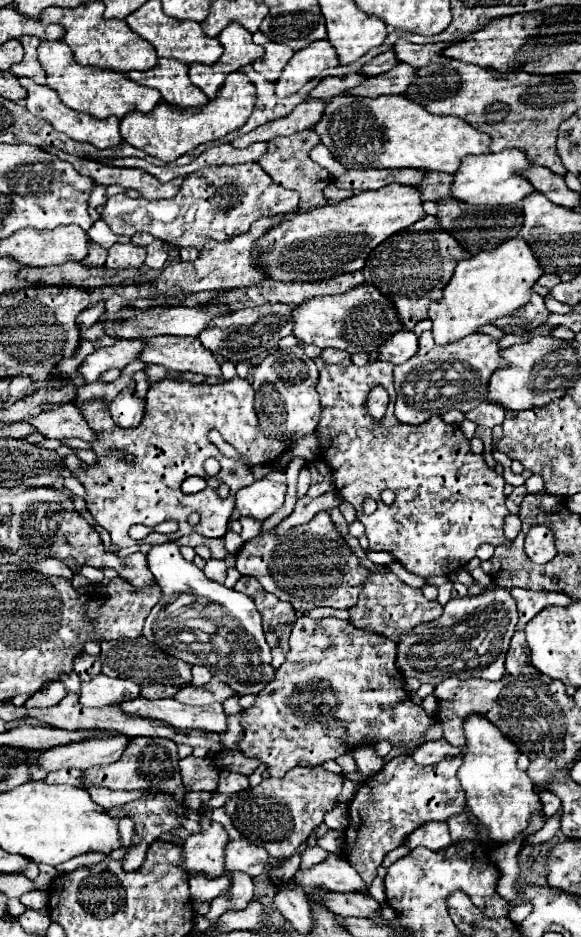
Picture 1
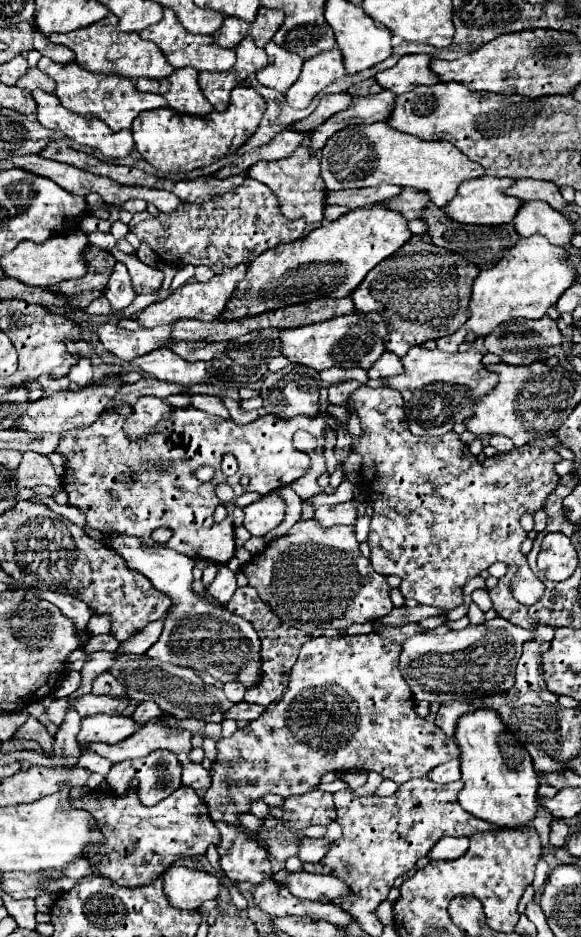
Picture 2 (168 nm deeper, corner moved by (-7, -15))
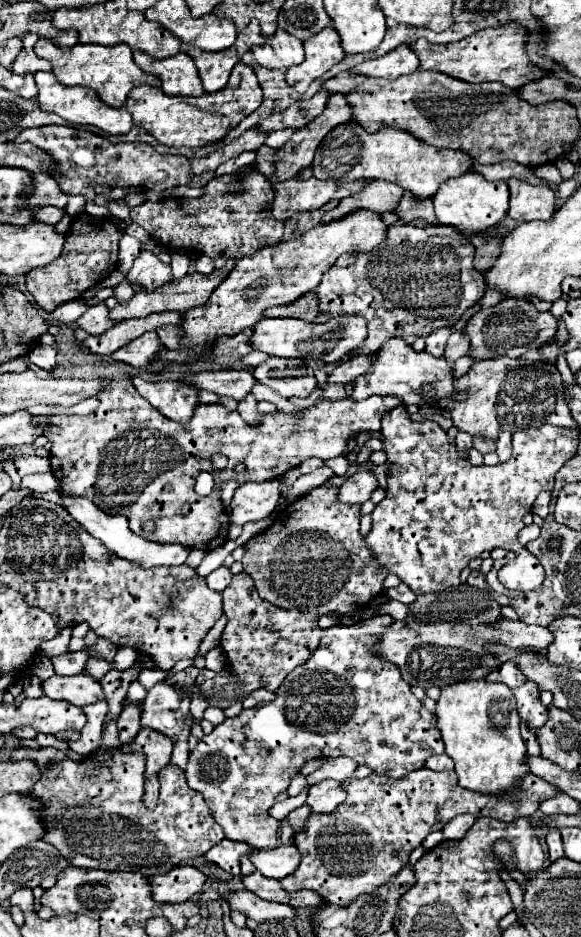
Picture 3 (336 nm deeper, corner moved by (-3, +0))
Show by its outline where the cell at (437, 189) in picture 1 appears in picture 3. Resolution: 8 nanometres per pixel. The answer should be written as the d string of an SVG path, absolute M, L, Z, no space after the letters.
M373 180L371 184L367 184L361 192L343 198L339 202L337 208L329 210L323 214L323 222L331 222L337 220L339 216L345 216L357 208L367 208L367 210L375 210L375 212L389 212L395 210L399 206L399 200L403 196L403 188L399 188L399 184L391 184L385 180Z

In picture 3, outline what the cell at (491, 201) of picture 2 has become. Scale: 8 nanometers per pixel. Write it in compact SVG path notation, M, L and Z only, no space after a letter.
M469 170L463 176L445 180L439 186L439 192L433 196L433 204L441 224L451 224L463 232L487 230L505 218L509 206L509 188L505 182L489 182L483 178L483 174Z

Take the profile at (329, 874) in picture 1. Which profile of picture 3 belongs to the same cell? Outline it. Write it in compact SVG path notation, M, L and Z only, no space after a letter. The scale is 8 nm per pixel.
M293 844L291 846L277 846L277 848L271 848L271 850L253 852L251 862L255 864L255 868L263 876L283 880L285 876L295 872L295 868L301 862L301 854Z

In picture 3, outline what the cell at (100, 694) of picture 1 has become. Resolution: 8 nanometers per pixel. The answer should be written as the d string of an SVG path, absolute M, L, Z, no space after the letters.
M89 674L77 676L51 676L43 682L43 692L51 700L67 700L75 706L87 706L105 700L101 684Z

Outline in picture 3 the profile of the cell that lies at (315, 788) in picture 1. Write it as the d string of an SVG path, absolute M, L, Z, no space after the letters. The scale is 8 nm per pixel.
M323 780L319 784L313 784L307 796L307 804L317 814L333 812L333 808L337 808L343 800L345 800L345 792L339 788L337 780Z

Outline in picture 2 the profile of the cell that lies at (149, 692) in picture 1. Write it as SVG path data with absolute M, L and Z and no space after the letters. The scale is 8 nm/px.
M141 703L139 707L137 707L137 711L133 713L133 721L137 723L137 725L141 725L141 723L147 723L147 721L151 721L151 719L155 719L157 715L161 715L163 711L159 711L159 707L155 707L155 703Z

